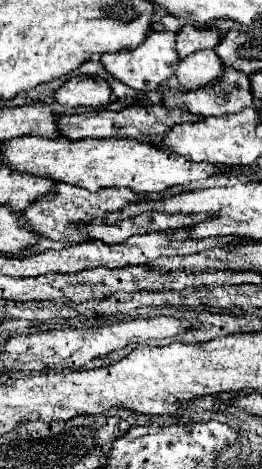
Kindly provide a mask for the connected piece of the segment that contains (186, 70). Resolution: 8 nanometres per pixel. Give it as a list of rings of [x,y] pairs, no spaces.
[[[205,49],[205,51],[197,51],[181,59],[175,75],[185,89],[193,91],[193,89],[201,89],[203,85],[215,81],[215,77],[219,77],[223,69],[225,65],[223,61],[219,61],[217,53],[213,49]]]

